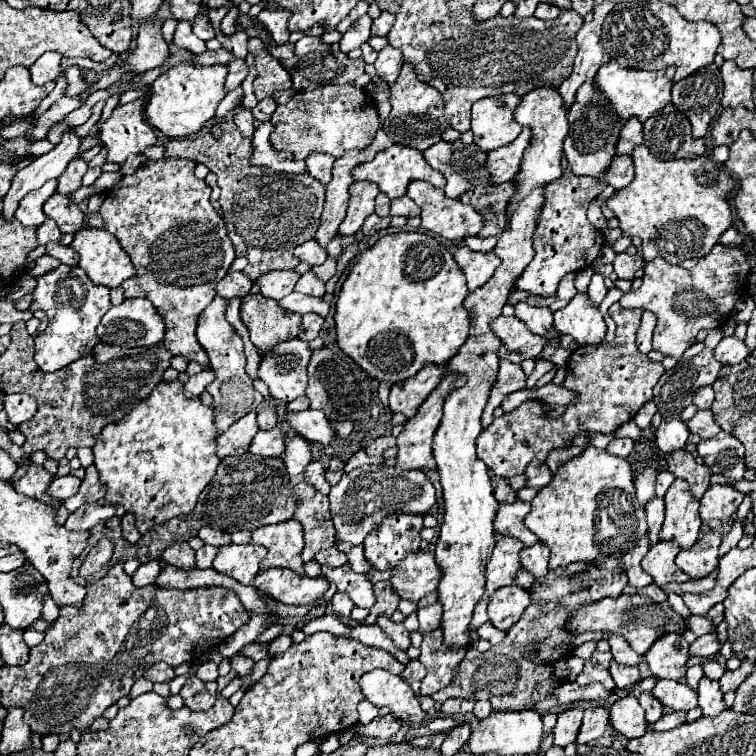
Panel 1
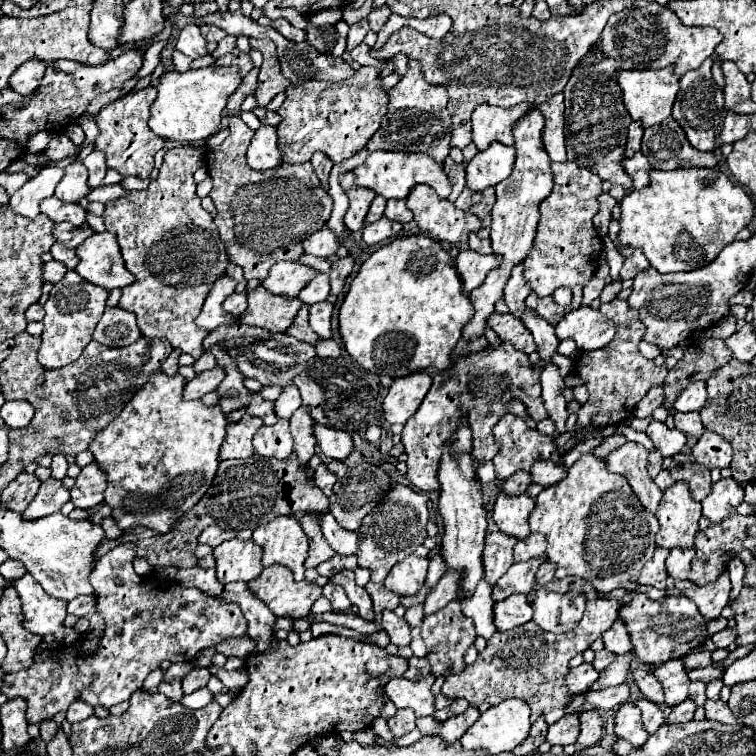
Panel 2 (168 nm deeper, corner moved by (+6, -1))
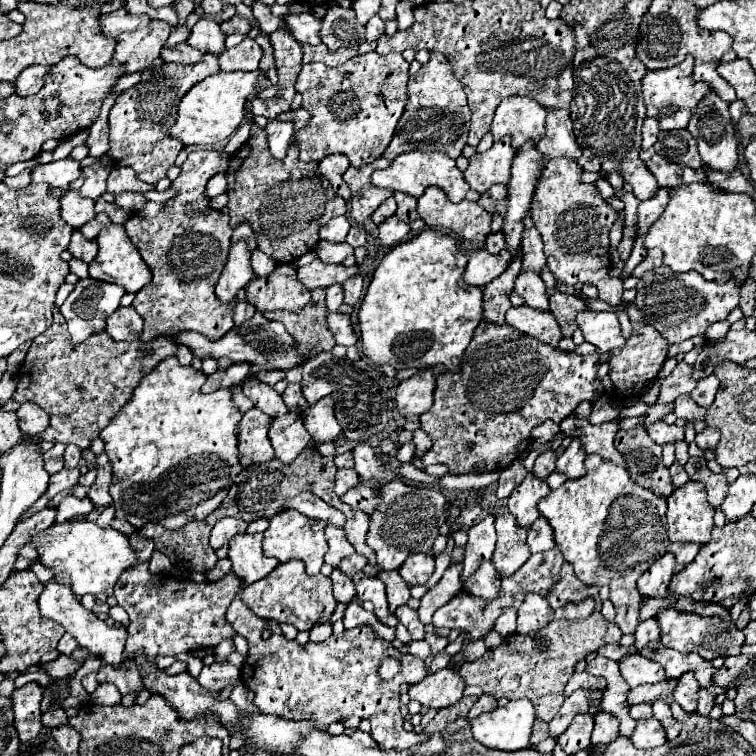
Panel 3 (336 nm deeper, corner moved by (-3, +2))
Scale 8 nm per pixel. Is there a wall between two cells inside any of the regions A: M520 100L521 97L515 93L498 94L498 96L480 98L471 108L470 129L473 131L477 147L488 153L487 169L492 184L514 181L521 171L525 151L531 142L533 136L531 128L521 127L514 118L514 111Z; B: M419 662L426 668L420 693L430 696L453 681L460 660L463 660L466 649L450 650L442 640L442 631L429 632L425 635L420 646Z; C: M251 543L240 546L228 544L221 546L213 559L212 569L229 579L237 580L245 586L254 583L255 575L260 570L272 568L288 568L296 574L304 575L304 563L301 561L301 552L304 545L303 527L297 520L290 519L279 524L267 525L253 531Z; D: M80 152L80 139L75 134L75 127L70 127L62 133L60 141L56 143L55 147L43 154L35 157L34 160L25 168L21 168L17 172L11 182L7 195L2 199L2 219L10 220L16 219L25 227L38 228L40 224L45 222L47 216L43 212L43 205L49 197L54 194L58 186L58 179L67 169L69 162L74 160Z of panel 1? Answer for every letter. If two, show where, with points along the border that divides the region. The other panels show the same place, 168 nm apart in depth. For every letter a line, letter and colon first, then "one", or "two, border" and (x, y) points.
A: two, border (522, 127), (513, 139), (488, 153)
B: one
C: two, border (249, 543), (262, 545), (267, 551), (259, 562), (260, 569)
D: two, border (57, 179), (49, 179), (38, 188), (29, 191), (18, 202), (13, 214), (14, 218)

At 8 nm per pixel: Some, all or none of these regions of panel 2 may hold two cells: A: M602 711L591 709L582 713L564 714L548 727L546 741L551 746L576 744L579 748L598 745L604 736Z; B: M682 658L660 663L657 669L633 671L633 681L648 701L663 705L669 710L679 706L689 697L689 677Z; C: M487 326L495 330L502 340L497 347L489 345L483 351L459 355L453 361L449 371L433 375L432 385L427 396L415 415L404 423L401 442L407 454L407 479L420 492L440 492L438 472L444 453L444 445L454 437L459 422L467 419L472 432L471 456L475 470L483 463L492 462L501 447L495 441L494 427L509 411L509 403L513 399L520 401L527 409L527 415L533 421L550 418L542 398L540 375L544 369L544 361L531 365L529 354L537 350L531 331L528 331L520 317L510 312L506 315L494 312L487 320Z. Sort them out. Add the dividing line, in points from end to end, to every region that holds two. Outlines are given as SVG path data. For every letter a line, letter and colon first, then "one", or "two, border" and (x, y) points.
A: two, border (578, 714), (579, 731), (577, 744)
B: two, border (652, 670), (663, 689), (663, 704)
C: two, border (502, 341), (507, 340), (518, 350), (528, 354)

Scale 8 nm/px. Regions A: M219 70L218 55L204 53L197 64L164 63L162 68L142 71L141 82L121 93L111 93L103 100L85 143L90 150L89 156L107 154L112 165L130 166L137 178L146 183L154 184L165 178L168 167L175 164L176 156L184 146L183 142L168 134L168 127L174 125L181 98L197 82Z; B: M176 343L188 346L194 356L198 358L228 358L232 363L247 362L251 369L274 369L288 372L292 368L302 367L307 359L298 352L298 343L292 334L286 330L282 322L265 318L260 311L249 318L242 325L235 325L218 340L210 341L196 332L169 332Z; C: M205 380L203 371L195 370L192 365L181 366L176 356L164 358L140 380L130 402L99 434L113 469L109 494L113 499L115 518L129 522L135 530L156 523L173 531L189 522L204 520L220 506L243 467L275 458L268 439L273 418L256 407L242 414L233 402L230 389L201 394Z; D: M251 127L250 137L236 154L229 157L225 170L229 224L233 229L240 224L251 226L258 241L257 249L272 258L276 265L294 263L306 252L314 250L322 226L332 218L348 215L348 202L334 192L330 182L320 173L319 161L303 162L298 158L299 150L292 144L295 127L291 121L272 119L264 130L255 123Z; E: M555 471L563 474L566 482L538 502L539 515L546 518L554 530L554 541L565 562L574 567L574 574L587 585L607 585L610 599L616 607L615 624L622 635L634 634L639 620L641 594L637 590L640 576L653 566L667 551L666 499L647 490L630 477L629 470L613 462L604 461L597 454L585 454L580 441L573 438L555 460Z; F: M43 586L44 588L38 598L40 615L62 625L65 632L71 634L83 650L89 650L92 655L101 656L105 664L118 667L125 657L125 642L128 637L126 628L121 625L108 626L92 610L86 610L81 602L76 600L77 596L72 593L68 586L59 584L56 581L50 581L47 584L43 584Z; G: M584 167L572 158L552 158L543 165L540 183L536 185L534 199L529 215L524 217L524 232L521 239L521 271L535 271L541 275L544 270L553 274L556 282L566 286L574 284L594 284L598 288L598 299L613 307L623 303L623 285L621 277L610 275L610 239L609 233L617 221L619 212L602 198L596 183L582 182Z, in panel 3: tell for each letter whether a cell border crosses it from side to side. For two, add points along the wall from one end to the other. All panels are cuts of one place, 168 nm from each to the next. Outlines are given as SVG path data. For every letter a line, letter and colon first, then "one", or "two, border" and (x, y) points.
A: two, border (119, 93), (108, 111), (107, 153)
B: one
C: two, border (243, 414), (236, 426), (237, 457), (243, 466)
D: two, border (264, 130), (269, 153), (274, 158), (282, 159), (285, 156), (286, 150), (292, 144)
E: two, border (586, 454), (583, 462), (585, 473), (577, 478), (568, 479)
F: one
G: two, border (529, 214), (533, 226), (540, 234), (542, 251), (546, 256), (546, 269)

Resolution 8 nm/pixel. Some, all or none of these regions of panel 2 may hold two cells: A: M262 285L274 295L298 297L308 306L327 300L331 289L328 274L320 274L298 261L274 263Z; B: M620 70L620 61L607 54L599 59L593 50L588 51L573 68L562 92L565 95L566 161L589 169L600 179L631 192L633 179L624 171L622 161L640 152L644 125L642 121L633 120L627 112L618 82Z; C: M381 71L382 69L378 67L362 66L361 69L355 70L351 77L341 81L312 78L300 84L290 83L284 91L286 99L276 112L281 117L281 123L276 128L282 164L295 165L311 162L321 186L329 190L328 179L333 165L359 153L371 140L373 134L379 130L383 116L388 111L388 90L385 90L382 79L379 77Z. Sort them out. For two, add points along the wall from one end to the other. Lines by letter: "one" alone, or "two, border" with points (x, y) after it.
A: two, border (320, 275), (312, 279), (298, 293), (298, 296)
B: two, border (633, 120), (626, 132), (625, 157)
C: two, border (310, 161), (310, 158), (317, 151), (320, 151), (333, 164)

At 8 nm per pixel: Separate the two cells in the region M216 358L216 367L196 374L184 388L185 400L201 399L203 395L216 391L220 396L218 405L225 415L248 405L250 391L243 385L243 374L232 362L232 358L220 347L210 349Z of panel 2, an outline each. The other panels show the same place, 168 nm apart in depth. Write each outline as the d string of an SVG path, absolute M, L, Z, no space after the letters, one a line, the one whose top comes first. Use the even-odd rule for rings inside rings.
M220 347L211 348L210 352L215 356L216 364L223 366L226 373L225 379L219 384L216 392L221 398L218 405L221 406L223 413L229 416L236 409L248 405L251 393L243 385L243 374L233 364L232 358L228 356L227 352Z
M220 365L213 367L210 371L196 374L191 381L186 383L184 388L185 400L201 399L206 393L218 390L219 384L223 382L225 377L226 373L223 366Z

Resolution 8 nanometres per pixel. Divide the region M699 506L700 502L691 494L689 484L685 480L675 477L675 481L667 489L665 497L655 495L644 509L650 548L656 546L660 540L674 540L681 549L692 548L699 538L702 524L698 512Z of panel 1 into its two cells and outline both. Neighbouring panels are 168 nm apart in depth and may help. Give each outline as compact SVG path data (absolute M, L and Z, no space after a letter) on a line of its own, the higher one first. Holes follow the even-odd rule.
M675 477L665 493L664 505L660 540L674 540L681 549L692 548L699 538L702 521L698 512L700 502L691 494L689 484Z
M655 495L645 507L646 520L648 524L649 546L653 548L660 542L659 533L664 522L664 497Z

